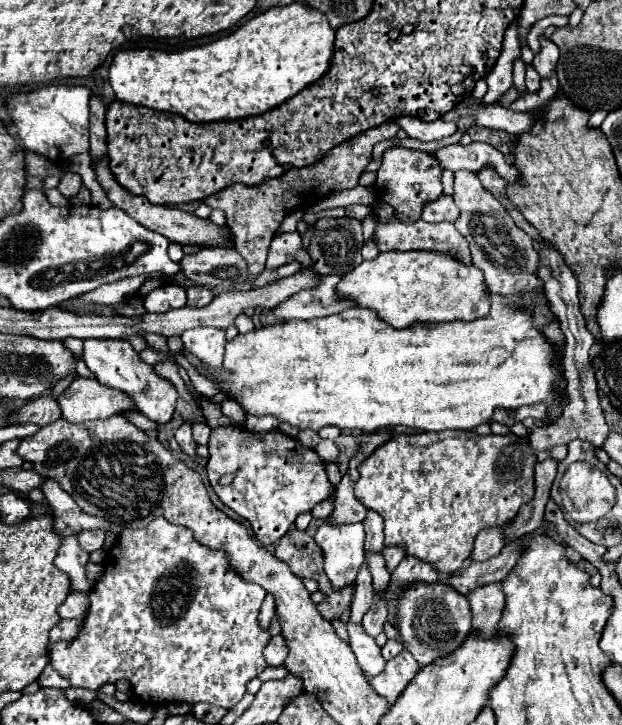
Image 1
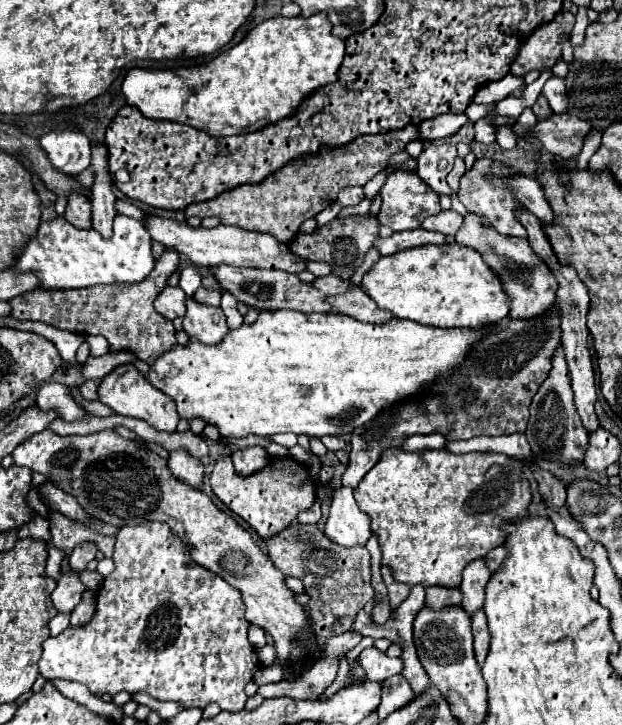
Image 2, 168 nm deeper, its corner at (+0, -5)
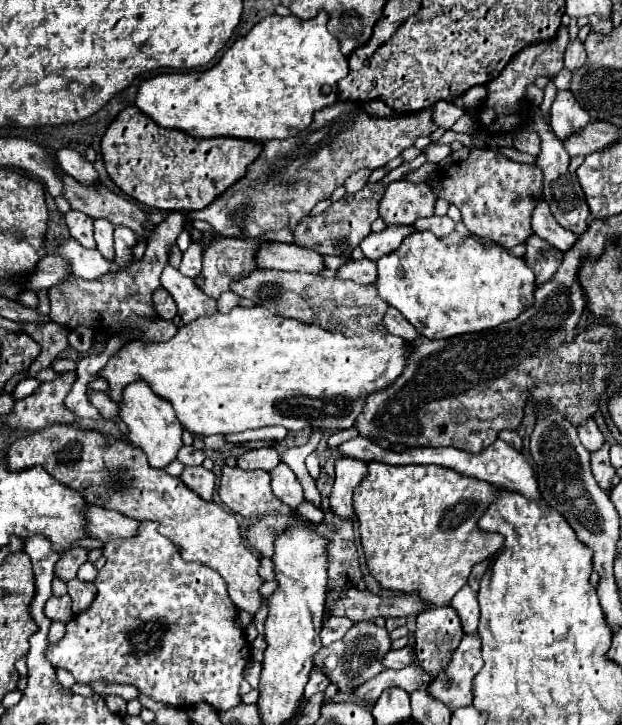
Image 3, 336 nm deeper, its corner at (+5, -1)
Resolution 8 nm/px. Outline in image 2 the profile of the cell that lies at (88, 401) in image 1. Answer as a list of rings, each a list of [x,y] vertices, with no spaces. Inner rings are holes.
[[[44,383],[36,391],[36,405],[40,409],[56,409],[64,421],[80,421],[86,417],[84,409],[72,399],[70,389],[60,383]]]

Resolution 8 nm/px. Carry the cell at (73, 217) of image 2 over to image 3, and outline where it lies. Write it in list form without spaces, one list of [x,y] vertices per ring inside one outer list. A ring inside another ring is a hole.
[[[69,211],[65,215],[65,223],[69,227],[69,233],[83,247],[89,247],[89,249],[95,247],[95,239],[93,239],[93,219],[89,219],[89,215],[85,215],[81,211]]]

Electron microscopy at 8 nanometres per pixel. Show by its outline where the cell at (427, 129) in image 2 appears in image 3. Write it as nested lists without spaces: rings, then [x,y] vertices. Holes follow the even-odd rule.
[[[439,101],[435,107],[433,107],[433,123],[437,127],[443,127],[443,129],[451,129],[451,125],[463,115],[465,111],[461,107],[457,107],[455,103],[447,103],[447,101]]]

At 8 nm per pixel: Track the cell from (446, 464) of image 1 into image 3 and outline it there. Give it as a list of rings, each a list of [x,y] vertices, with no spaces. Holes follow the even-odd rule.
[[[371,461],[367,465],[367,475],[353,495],[359,517],[361,545],[365,549],[371,575],[385,589],[401,593],[417,591],[421,599],[431,605],[447,605],[453,593],[467,583],[471,567],[487,557],[493,557],[503,545],[503,537],[499,533],[485,533],[477,525],[485,509],[497,499],[497,491],[499,489],[487,481],[479,481],[441,465],[387,465]]]

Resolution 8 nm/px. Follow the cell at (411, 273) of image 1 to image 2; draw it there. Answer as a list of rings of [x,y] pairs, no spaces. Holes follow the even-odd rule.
[[[458,243],[422,245],[418,249],[380,257],[364,275],[360,287],[378,303],[378,307],[392,311],[394,317],[440,329],[476,329],[498,323],[510,313],[510,299],[496,273],[492,273],[478,251]]]

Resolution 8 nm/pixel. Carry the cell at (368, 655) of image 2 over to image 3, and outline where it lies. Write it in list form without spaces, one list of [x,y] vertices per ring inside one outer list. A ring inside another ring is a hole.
[[[405,647],[405,649],[399,649],[399,651],[389,651],[383,655],[381,659],[381,665],[383,669],[403,669],[411,663],[411,649]]]

